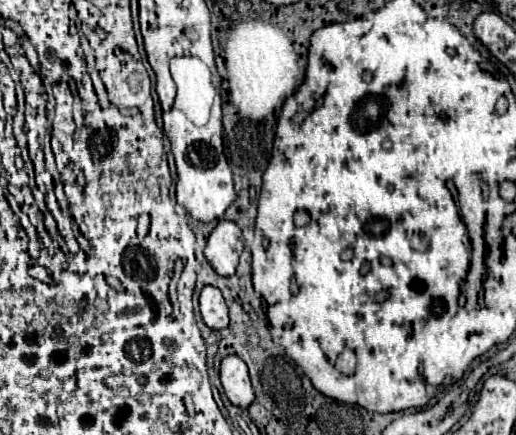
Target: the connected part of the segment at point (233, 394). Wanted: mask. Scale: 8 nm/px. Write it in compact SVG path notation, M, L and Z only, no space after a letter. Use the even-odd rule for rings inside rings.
M228 355L220 365L220 381L224 385L224 393L232 405L248 407L254 401L254 391L248 377L248 367L238 355Z

